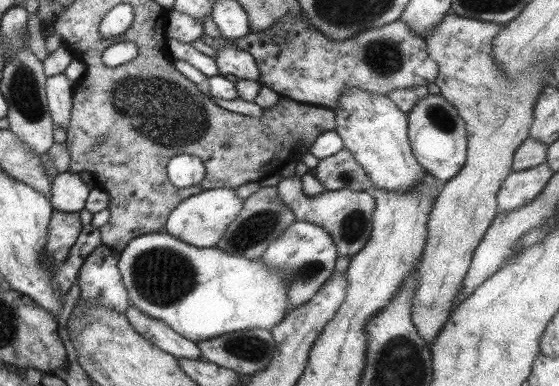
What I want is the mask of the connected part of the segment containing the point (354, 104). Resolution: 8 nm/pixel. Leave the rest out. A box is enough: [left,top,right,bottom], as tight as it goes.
[332,88,425,194]

